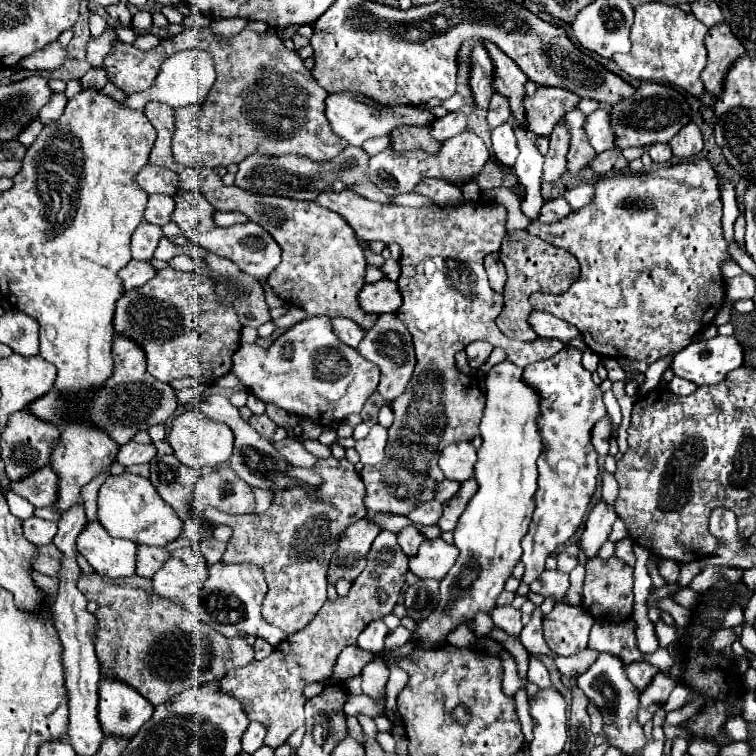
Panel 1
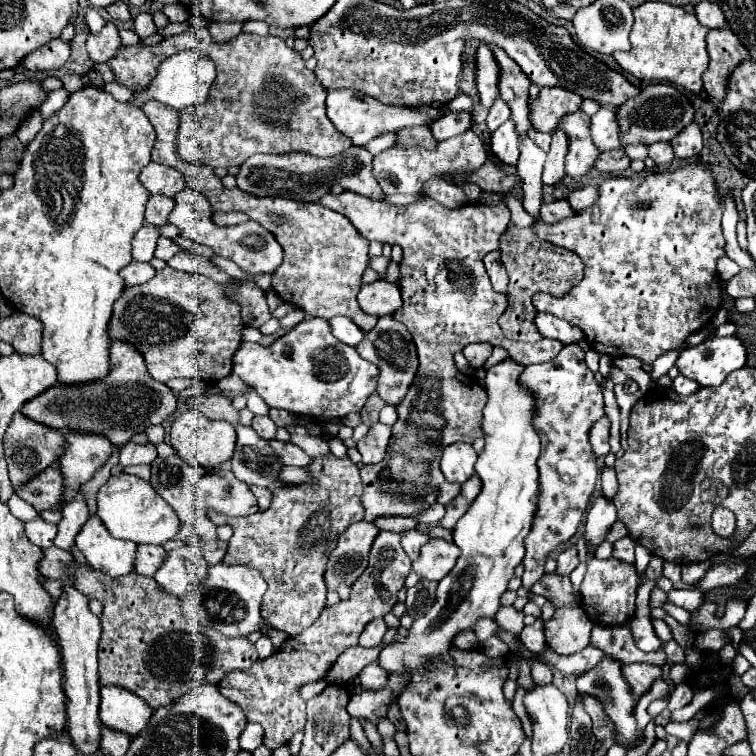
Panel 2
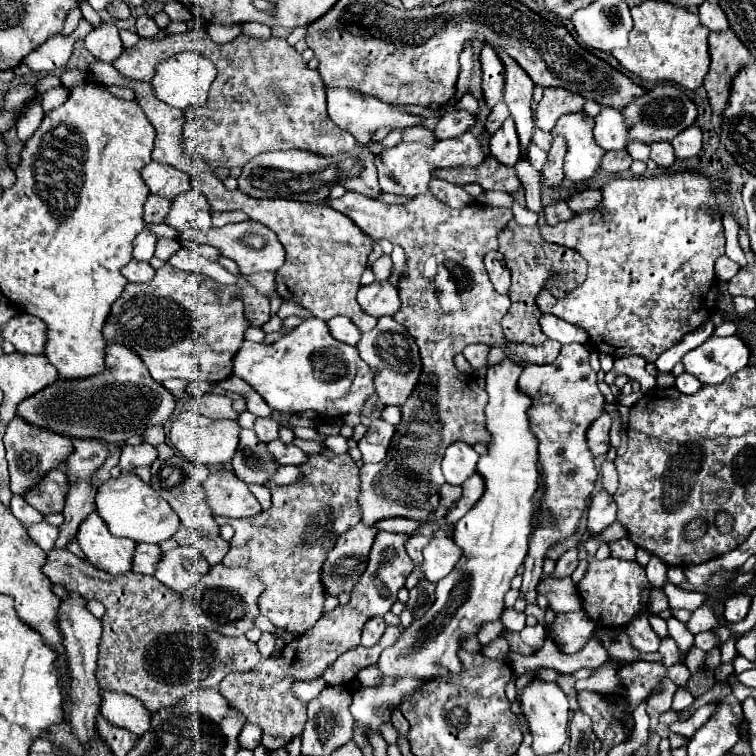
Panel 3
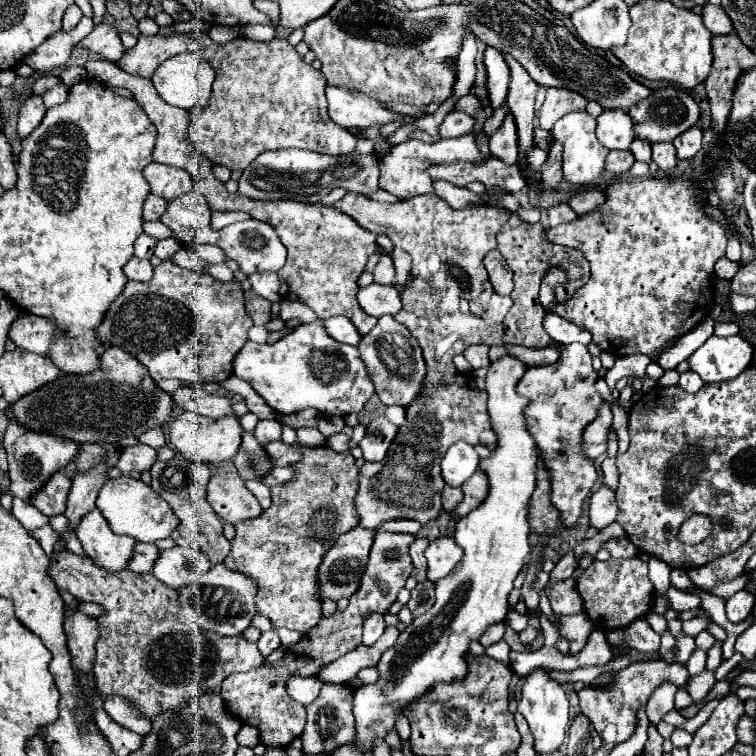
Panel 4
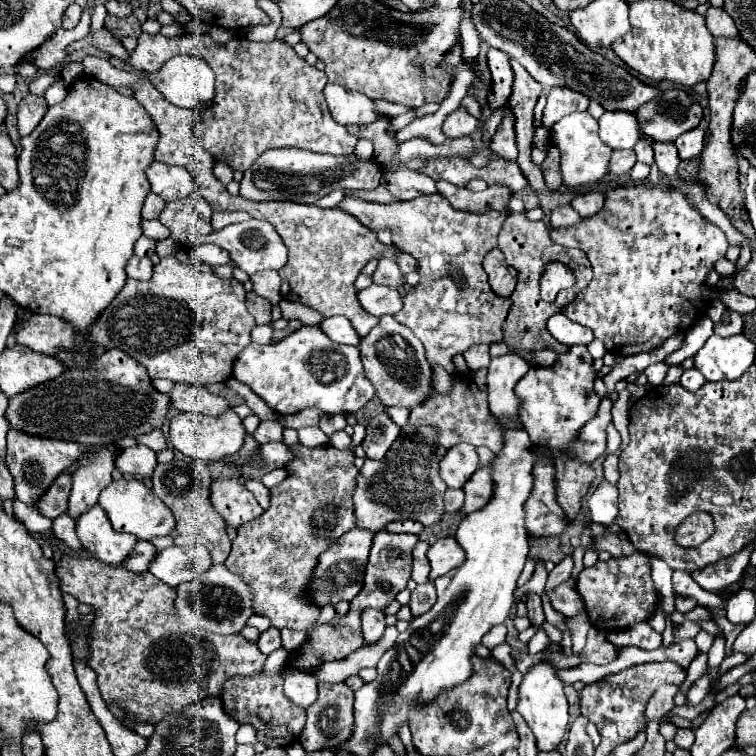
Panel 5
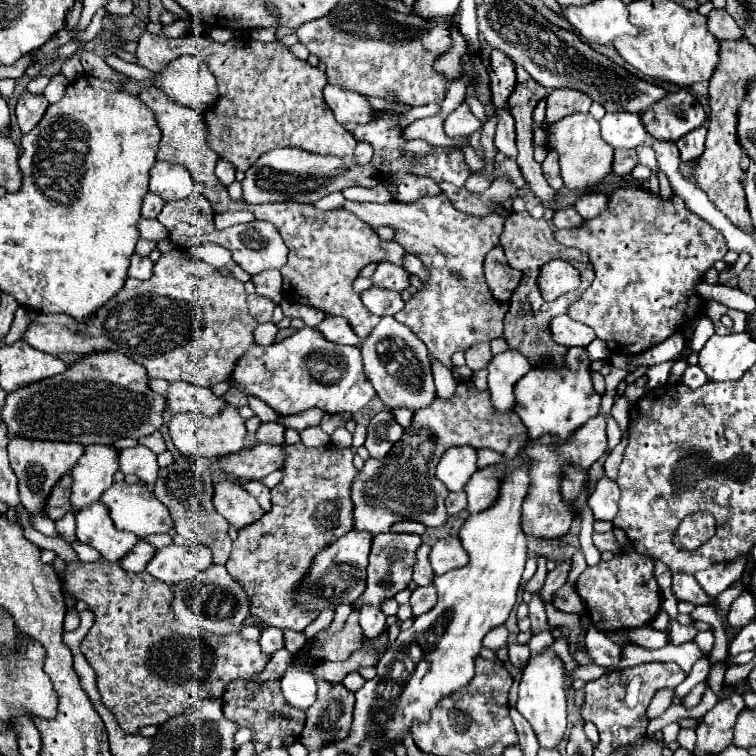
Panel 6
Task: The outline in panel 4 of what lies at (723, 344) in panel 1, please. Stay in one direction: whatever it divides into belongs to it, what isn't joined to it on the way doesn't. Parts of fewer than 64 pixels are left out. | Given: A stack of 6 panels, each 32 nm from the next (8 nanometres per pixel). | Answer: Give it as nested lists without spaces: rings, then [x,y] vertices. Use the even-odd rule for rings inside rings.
[[[710,336],[686,362],[688,370],[696,372],[706,384],[716,384],[738,376],[750,366],[752,346],[740,336]]]

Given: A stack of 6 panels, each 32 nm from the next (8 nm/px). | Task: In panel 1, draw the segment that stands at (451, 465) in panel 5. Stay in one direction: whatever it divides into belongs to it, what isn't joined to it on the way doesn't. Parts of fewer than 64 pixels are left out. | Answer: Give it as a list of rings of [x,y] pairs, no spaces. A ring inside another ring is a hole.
[[[456,442],[442,450],[438,466],[448,480],[468,480],[474,474],[476,448],[470,442]]]

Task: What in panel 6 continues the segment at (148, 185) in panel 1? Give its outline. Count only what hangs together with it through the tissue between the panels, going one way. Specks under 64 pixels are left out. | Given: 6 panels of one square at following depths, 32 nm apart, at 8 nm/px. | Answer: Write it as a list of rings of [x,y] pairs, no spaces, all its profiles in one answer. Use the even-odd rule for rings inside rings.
[[[156,162],[150,170],[150,192],[162,196],[166,202],[182,200],[194,194],[194,182],[184,166]]]

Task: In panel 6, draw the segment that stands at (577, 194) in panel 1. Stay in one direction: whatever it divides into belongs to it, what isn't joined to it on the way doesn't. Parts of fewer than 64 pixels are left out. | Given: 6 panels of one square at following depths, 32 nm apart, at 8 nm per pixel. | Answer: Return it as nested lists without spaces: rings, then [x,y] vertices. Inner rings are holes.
[[[592,192],[592,194],[584,194],[580,196],[576,202],[574,202],[574,208],[576,212],[582,216],[582,218],[596,218],[600,212],[604,212],[608,204],[608,198],[606,194],[602,192]]]

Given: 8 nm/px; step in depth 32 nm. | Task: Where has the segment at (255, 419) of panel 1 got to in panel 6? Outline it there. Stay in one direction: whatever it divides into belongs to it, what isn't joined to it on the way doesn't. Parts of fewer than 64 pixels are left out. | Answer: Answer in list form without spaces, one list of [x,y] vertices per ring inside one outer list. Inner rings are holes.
[[[262,422],[256,430],[258,442],[270,442],[270,444],[284,444],[284,426],[278,422]]]

